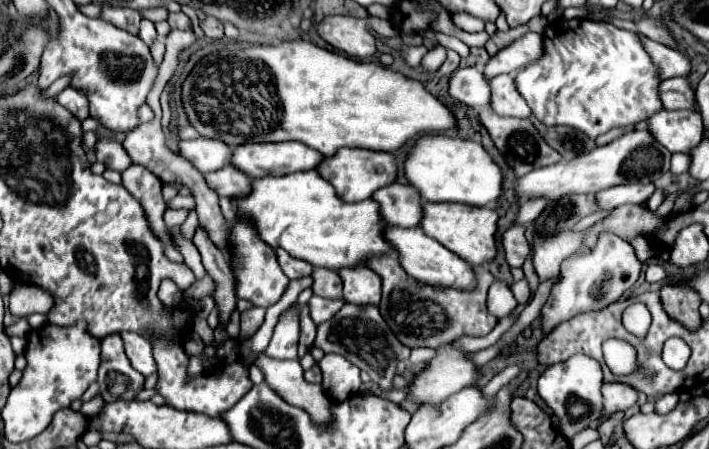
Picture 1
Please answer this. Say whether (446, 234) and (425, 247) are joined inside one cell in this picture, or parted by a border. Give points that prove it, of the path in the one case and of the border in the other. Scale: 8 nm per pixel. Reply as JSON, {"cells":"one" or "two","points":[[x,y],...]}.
{"cells":"two","points":[[420,226],[421,230],[428,237],[435,239],[446,249],[450,249],[452,253],[462,257],[464,261],[467,261],[473,267]]}

